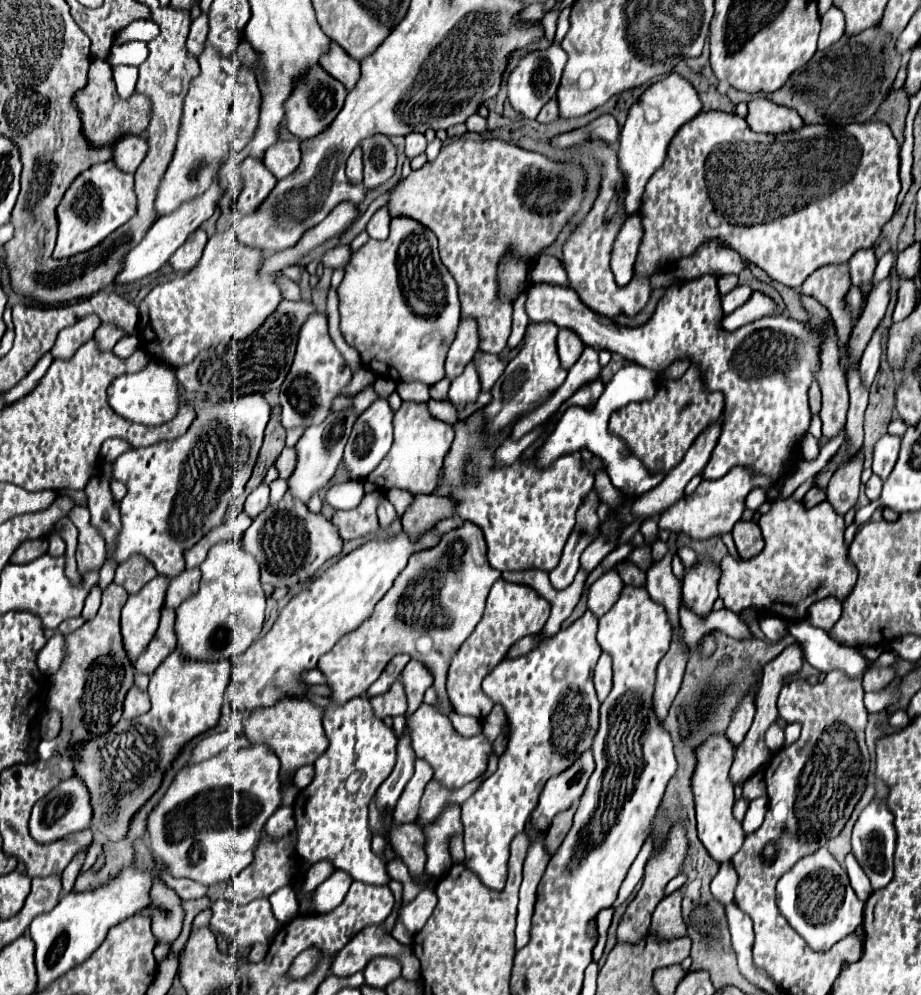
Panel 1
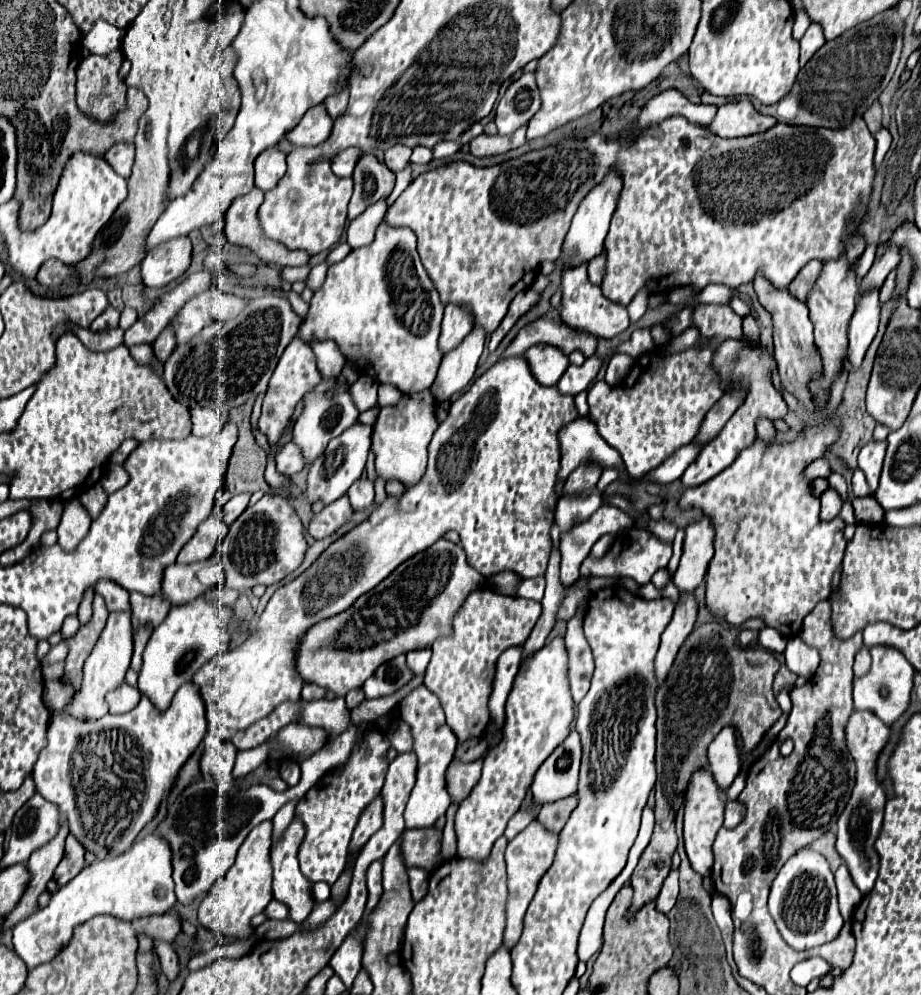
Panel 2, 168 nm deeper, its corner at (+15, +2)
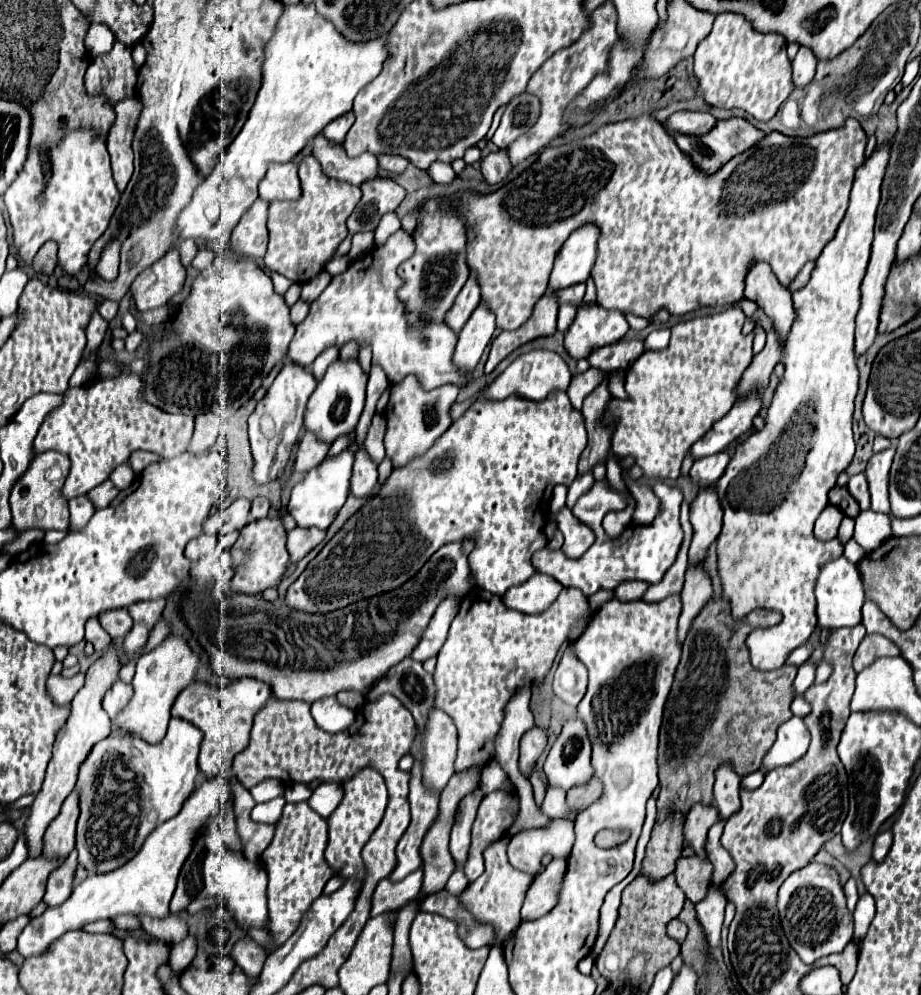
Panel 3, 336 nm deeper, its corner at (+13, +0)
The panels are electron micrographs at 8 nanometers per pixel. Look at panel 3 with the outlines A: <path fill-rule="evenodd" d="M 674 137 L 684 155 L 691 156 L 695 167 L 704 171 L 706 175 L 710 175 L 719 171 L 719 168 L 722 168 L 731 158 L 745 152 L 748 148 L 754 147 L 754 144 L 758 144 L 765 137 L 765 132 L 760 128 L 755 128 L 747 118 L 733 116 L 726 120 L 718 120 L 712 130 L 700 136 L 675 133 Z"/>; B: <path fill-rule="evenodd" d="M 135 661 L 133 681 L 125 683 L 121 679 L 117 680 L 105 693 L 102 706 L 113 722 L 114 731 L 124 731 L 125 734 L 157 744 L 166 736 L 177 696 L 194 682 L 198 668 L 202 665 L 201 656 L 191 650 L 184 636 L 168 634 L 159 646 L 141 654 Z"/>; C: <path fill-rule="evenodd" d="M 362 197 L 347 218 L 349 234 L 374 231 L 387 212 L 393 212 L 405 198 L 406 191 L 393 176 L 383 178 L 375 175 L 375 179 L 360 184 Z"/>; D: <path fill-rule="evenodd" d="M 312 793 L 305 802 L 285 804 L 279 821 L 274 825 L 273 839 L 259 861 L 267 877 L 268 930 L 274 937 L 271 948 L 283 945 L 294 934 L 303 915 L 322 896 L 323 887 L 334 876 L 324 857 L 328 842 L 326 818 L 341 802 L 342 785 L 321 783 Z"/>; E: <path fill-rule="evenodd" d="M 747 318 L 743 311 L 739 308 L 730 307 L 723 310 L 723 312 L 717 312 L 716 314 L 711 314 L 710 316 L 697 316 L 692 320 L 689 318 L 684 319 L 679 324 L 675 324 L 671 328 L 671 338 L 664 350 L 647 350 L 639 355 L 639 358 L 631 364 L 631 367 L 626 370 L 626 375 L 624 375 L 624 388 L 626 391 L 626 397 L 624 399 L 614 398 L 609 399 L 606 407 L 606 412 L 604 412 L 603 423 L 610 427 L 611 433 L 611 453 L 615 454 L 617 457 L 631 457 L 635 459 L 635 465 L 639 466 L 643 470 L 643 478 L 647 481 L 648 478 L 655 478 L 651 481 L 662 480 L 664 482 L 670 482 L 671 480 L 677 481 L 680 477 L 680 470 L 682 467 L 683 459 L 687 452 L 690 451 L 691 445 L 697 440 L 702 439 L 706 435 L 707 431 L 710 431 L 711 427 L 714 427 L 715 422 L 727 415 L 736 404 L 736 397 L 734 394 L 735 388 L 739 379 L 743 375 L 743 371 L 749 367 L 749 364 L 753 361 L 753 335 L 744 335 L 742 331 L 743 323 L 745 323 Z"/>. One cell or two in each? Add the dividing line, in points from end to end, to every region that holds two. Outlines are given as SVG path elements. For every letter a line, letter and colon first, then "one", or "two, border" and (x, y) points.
A: one
B: two, border (130, 683), (133, 693), (113, 722)
C: one
D: two, border (306, 801), (309, 806), (325, 819)
E: one

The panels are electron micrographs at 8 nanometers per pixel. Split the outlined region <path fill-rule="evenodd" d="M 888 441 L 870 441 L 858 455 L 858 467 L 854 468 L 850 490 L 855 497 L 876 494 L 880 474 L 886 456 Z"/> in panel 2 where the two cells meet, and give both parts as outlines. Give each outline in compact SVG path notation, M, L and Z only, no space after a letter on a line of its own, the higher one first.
M870 441L858 455L858 468L865 474L870 495L876 494L879 486L887 445L888 441Z
M858 467L854 468L851 479L850 490L853 492L855 497L862 498L870 495L870 488L867 485L865 474Z

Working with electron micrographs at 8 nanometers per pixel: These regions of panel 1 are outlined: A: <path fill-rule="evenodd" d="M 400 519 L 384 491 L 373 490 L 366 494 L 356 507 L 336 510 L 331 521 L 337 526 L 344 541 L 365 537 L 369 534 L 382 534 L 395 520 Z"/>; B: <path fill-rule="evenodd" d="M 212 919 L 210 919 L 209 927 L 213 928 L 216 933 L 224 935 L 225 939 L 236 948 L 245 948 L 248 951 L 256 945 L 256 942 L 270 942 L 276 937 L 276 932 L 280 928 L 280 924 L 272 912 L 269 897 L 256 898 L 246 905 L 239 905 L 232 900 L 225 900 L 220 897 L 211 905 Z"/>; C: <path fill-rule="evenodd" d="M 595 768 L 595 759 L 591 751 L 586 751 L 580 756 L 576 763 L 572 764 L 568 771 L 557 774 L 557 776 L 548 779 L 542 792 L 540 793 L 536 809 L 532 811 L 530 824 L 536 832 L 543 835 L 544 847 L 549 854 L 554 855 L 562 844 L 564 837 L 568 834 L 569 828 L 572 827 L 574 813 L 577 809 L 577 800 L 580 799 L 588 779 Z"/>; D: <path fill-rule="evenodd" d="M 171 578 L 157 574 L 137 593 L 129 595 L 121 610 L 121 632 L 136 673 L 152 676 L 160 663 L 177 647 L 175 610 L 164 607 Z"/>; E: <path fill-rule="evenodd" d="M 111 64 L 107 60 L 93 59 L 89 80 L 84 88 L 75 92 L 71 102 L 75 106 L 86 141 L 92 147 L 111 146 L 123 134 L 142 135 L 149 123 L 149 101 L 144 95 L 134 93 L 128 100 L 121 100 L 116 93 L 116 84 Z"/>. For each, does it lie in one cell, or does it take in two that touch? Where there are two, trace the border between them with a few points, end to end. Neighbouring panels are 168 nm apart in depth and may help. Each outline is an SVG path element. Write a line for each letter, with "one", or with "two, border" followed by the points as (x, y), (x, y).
A: two, border (385, 499), (378, 505), (376, 510), (377, 519), (382, 531)
B: one
C: two, border (576, 803), (573, 802), (561, 811), (543, 833)
D: two, border (163, 606), (160, 611), (158, 626), (145, 648), (134, 660), (135, 662)
E: one

